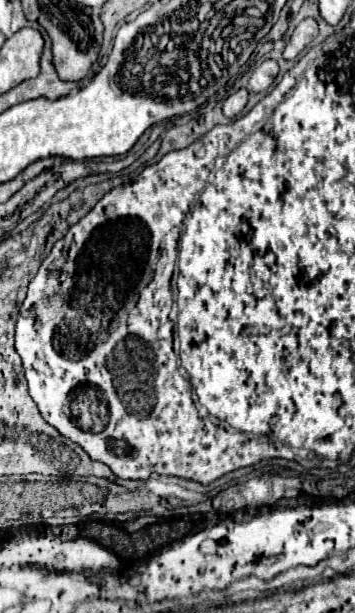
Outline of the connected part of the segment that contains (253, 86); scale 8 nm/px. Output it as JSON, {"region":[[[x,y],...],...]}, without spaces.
{"region":[[[265,60],[265,62],[253,72],[253,76],[251,76],[251,80],[249,80],[249,90],[251,90],[251,92],[263,92],[263,90],[267,90],[267,88],[271,86],[271,82],[275,80],[277,72],[279,72],[279,64],[277,64],[275,60]]]}

